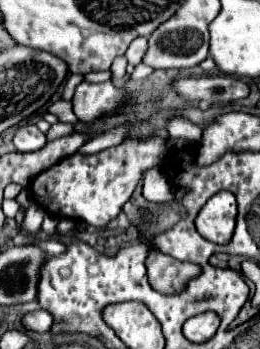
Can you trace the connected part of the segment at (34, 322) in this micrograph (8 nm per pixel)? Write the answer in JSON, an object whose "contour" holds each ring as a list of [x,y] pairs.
{"contour":[[[37,310],[29,316],[29,324],[23,324],[23,328],[31,332],[47,332],[51,328],[51,316],[45,310]]]}

